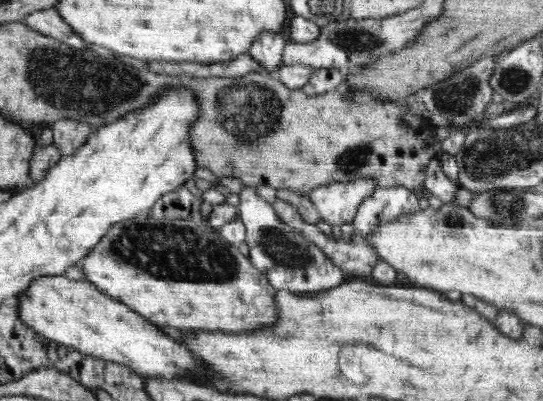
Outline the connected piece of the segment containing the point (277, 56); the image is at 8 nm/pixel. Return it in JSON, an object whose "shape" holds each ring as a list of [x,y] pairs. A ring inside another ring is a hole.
{"shape":[[[260,33],[250,45],[249,53],[268,74],[275,75],[281,66],[285,40],[280,34]]]}

